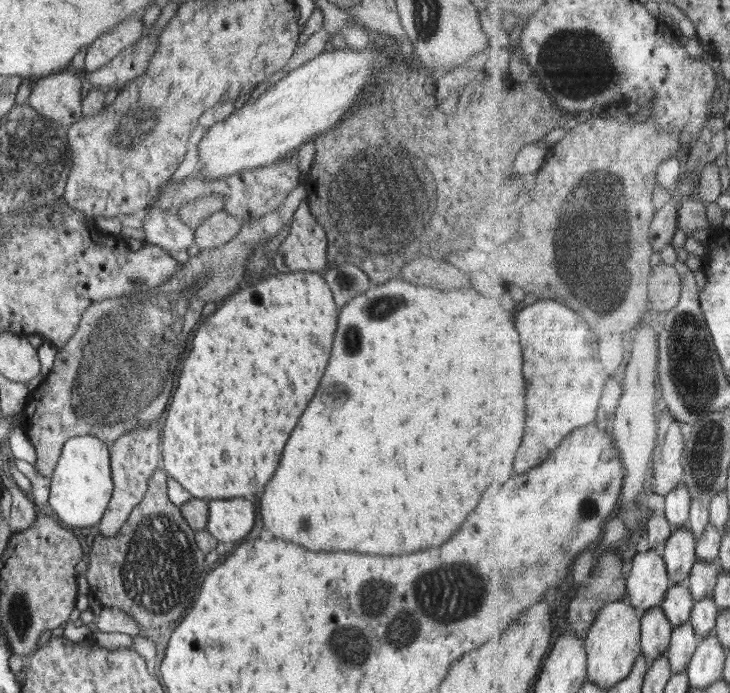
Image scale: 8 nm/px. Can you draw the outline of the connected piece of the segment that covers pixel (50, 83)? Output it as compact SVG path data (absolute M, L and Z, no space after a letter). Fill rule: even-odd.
M69 70L46 75L30 89L27 102L40 115L71 126L83 116L82 78Z

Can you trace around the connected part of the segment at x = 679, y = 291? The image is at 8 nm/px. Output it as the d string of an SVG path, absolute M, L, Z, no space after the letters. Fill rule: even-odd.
M662 263L652 267L650 276L650 302L652 311L659 315L676 309L683 299L685 284L675 264Z

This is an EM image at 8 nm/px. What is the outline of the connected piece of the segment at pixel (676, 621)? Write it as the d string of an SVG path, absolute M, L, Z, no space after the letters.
M676 583L668 593L668 599L663 602L672 623L678 627L692 621L697 598L688 583Z

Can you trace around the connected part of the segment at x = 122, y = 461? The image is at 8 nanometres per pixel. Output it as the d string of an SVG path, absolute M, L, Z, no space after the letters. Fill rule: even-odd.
M156 421L137 423L136 430L122 434L120 438L110 444L113 493L102 519L98 521L100 535L113 537L128 520L132 509L142 501L142 497L148 489L148 480L159 469L162 462L160 425L162 424L158 424Z

